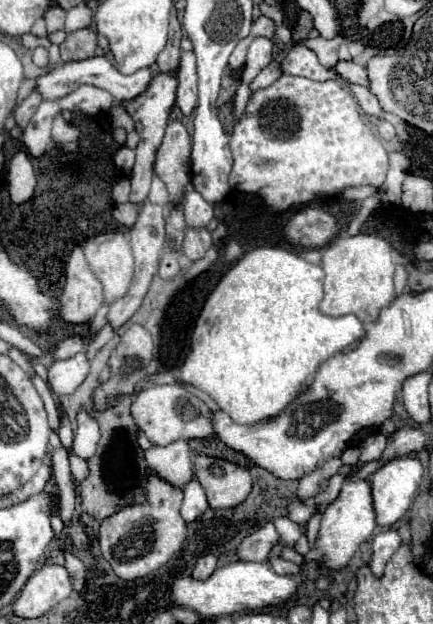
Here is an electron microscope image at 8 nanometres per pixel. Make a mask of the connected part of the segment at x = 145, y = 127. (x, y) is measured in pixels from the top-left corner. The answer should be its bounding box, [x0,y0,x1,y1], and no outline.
[123,74,177,204]

